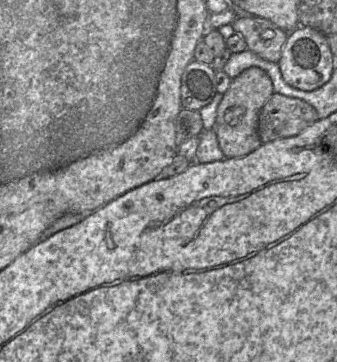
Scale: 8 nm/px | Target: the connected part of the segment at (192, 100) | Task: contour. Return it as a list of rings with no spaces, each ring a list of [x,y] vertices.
[[[192,60],[182,75],[182,107],[199,111],[213,100],[216,93],[215,71],[208,64]]]

